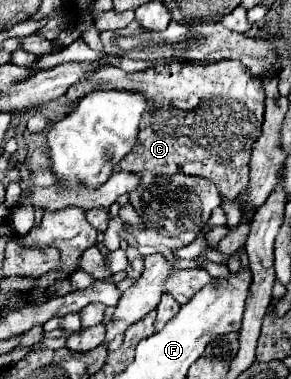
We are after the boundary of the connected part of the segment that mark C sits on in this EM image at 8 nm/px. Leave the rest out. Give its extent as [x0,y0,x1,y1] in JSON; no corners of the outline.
[71,60,265,198]

